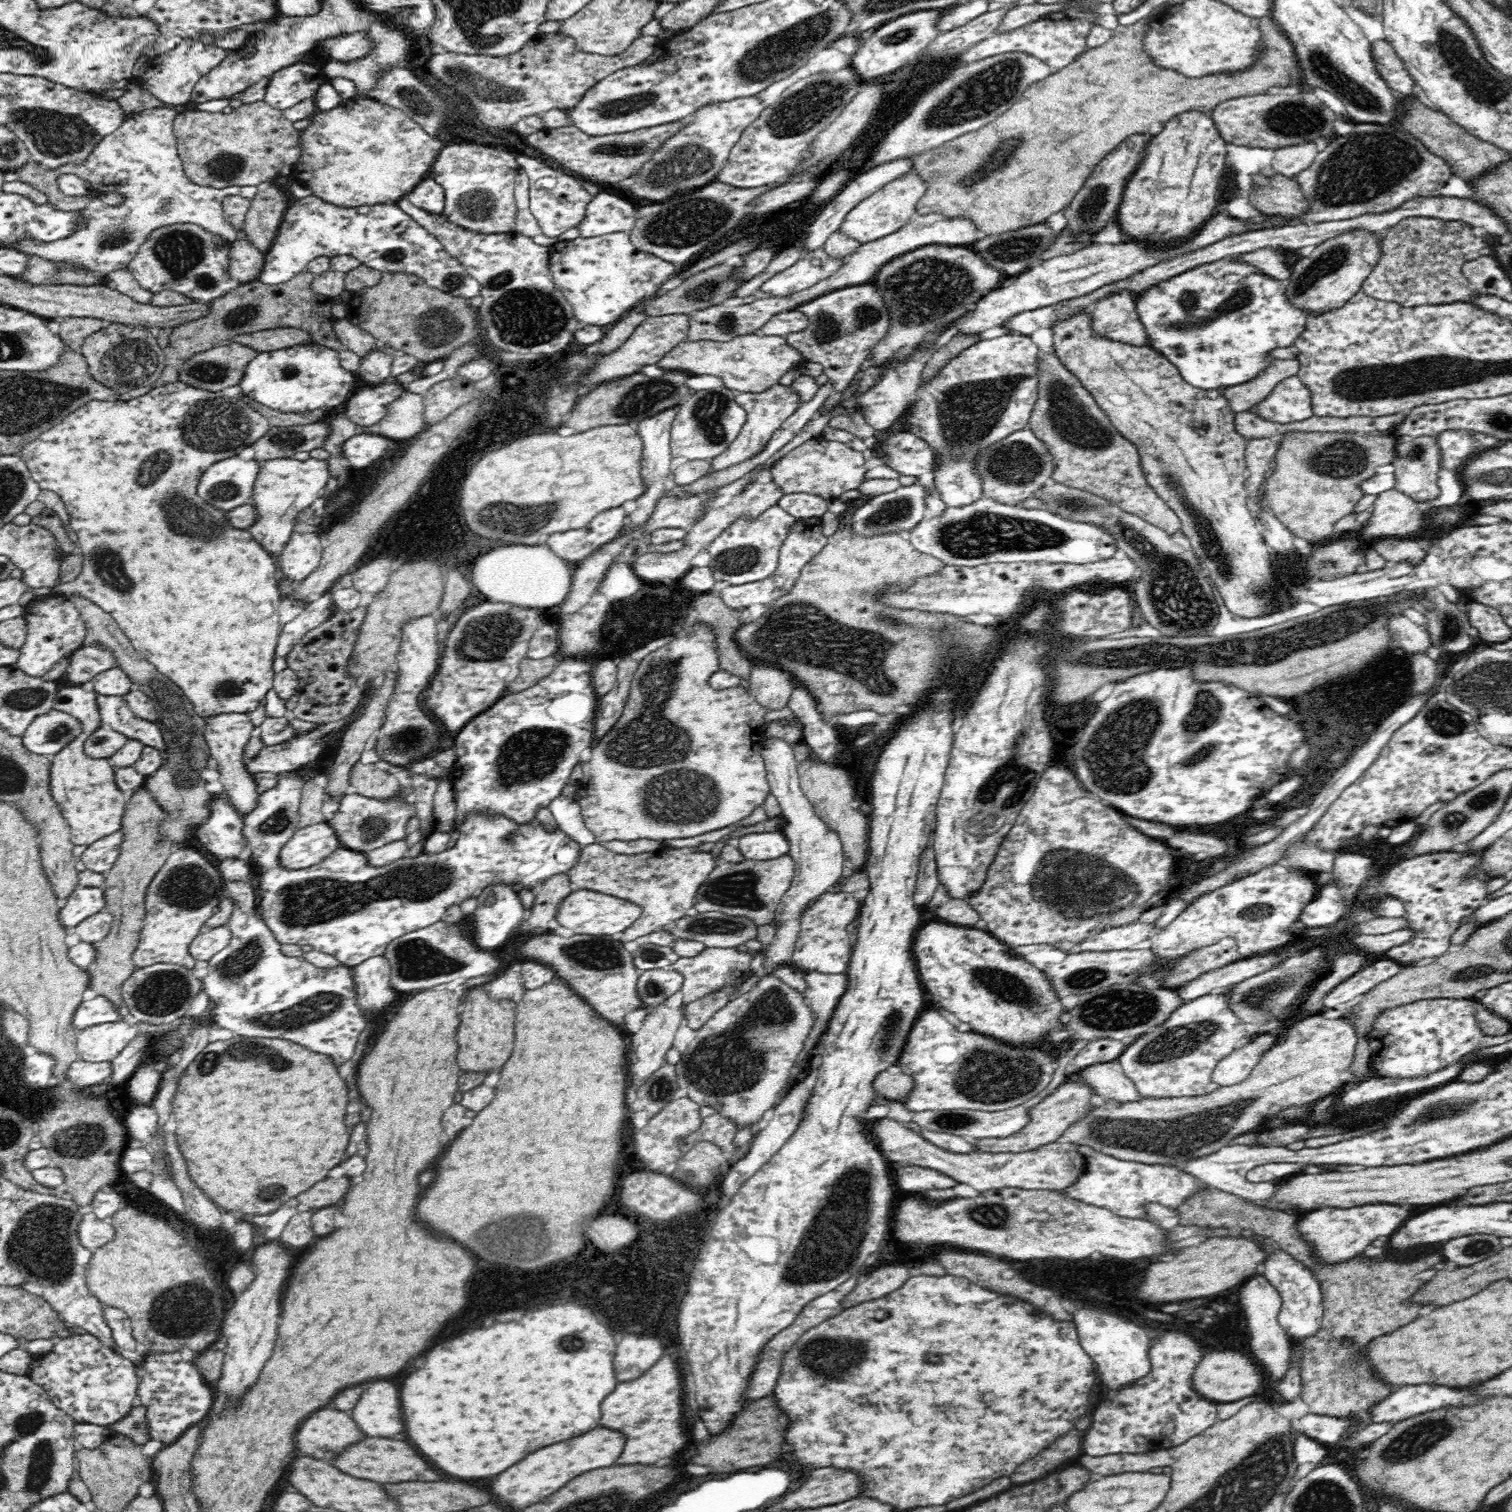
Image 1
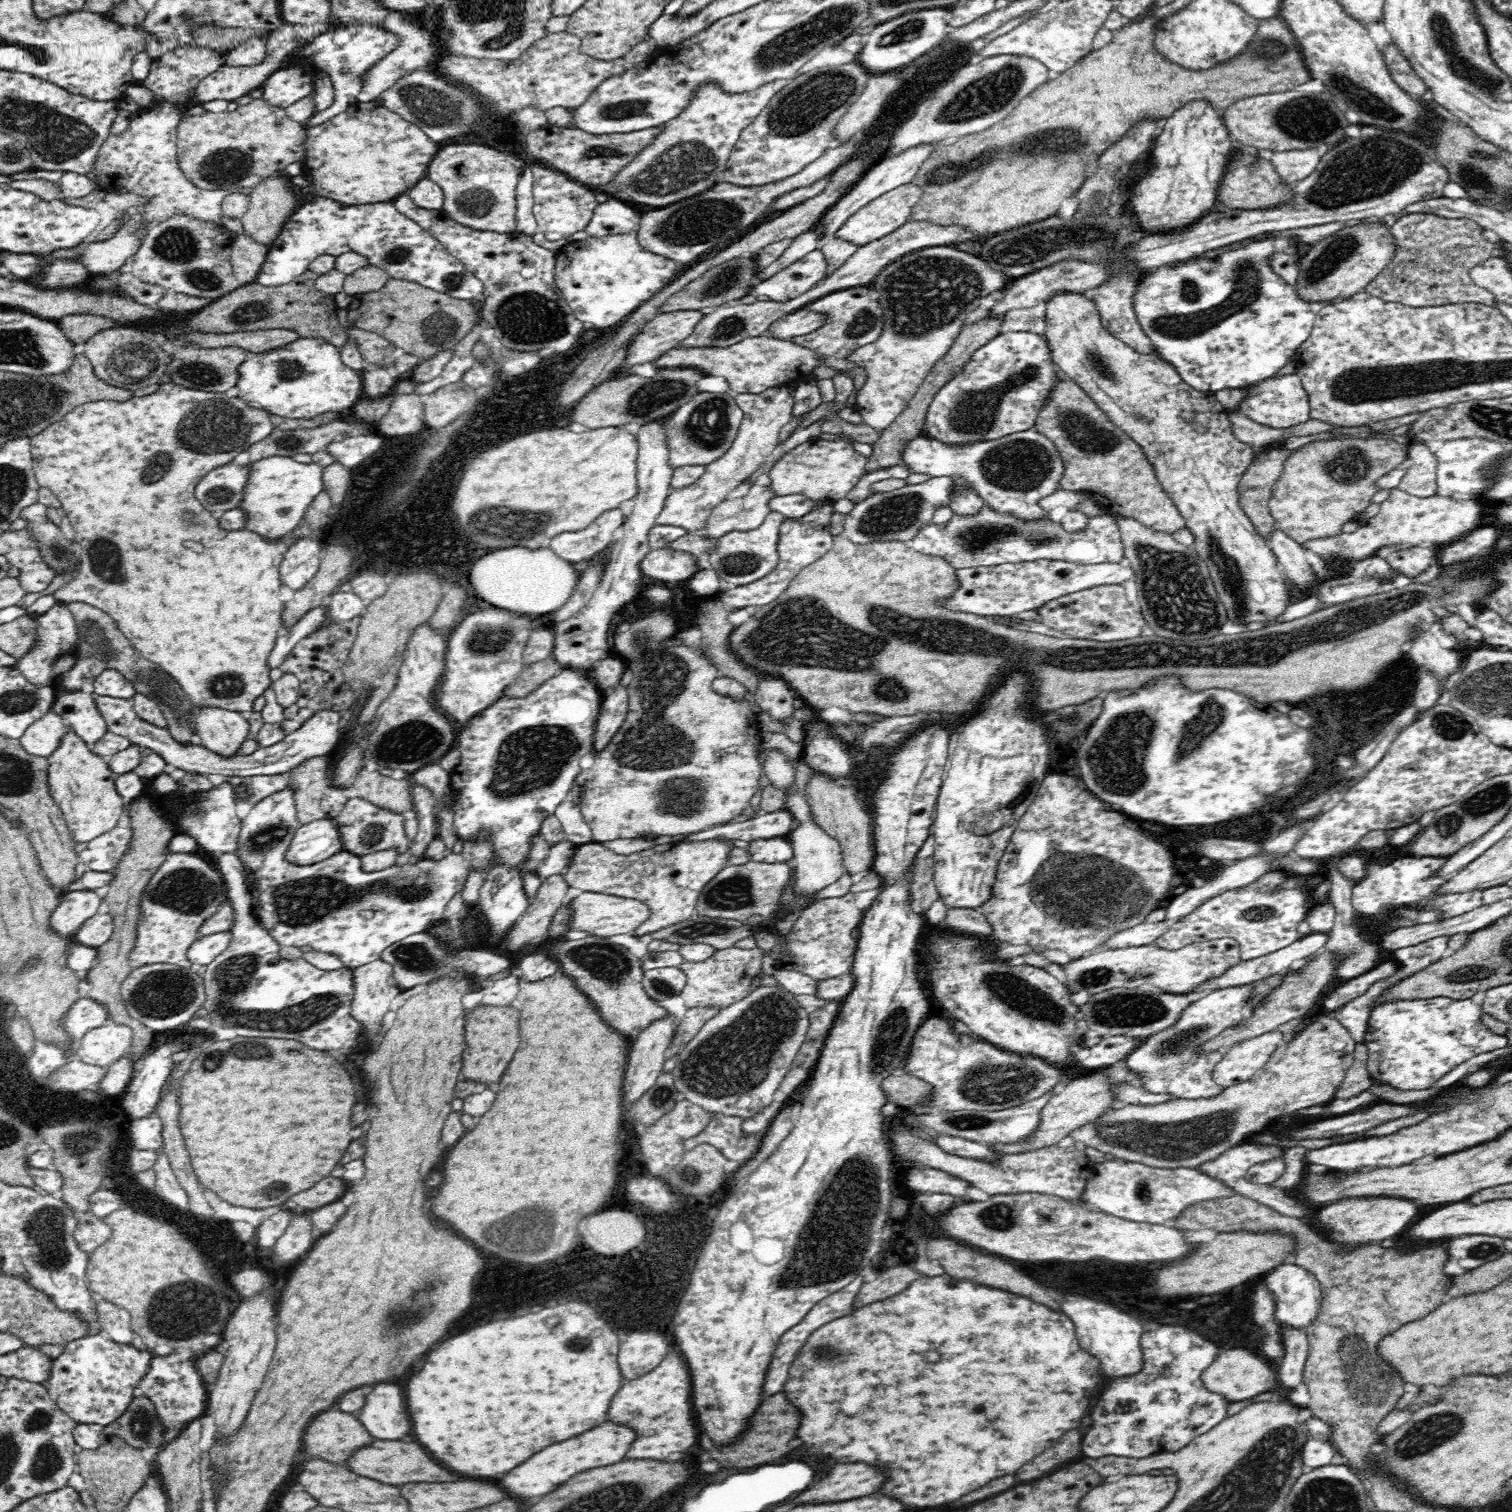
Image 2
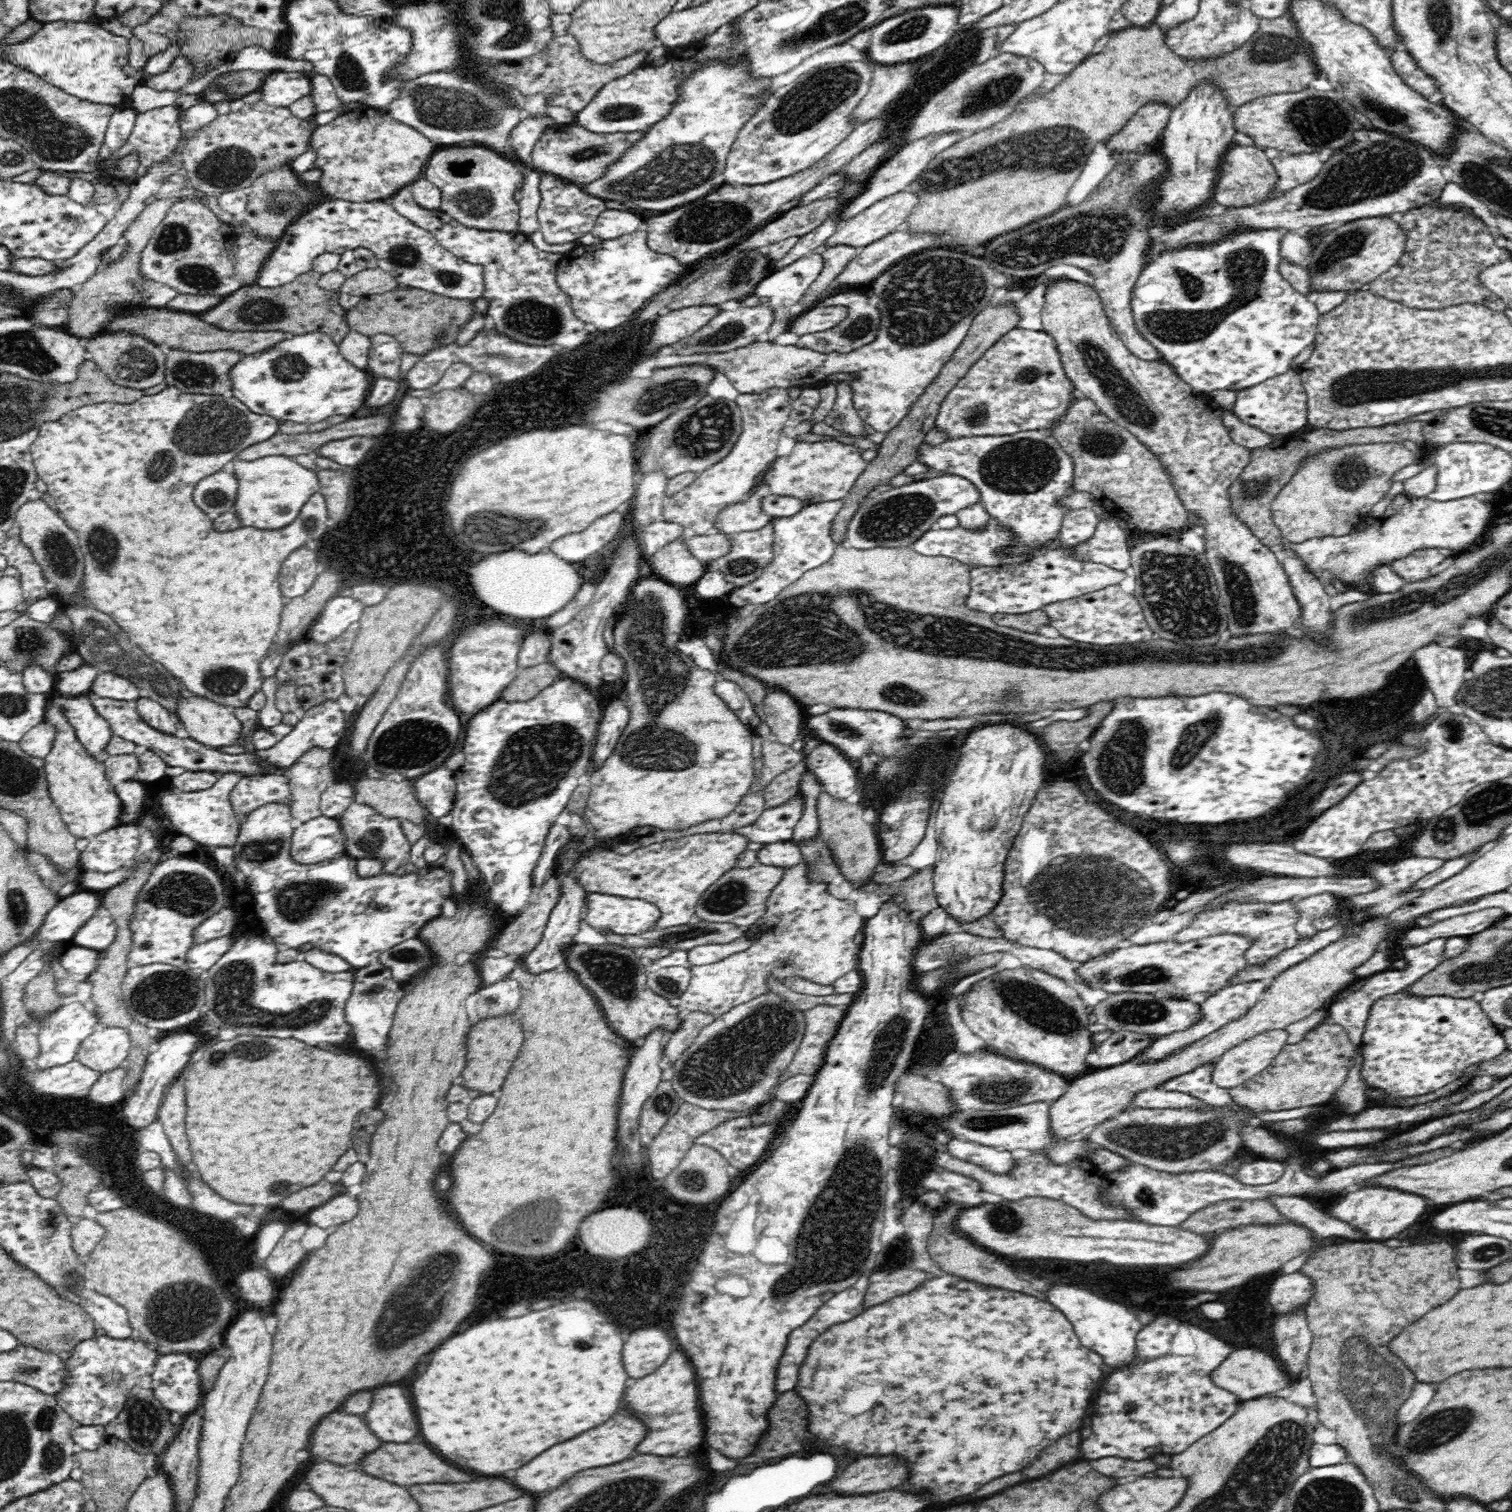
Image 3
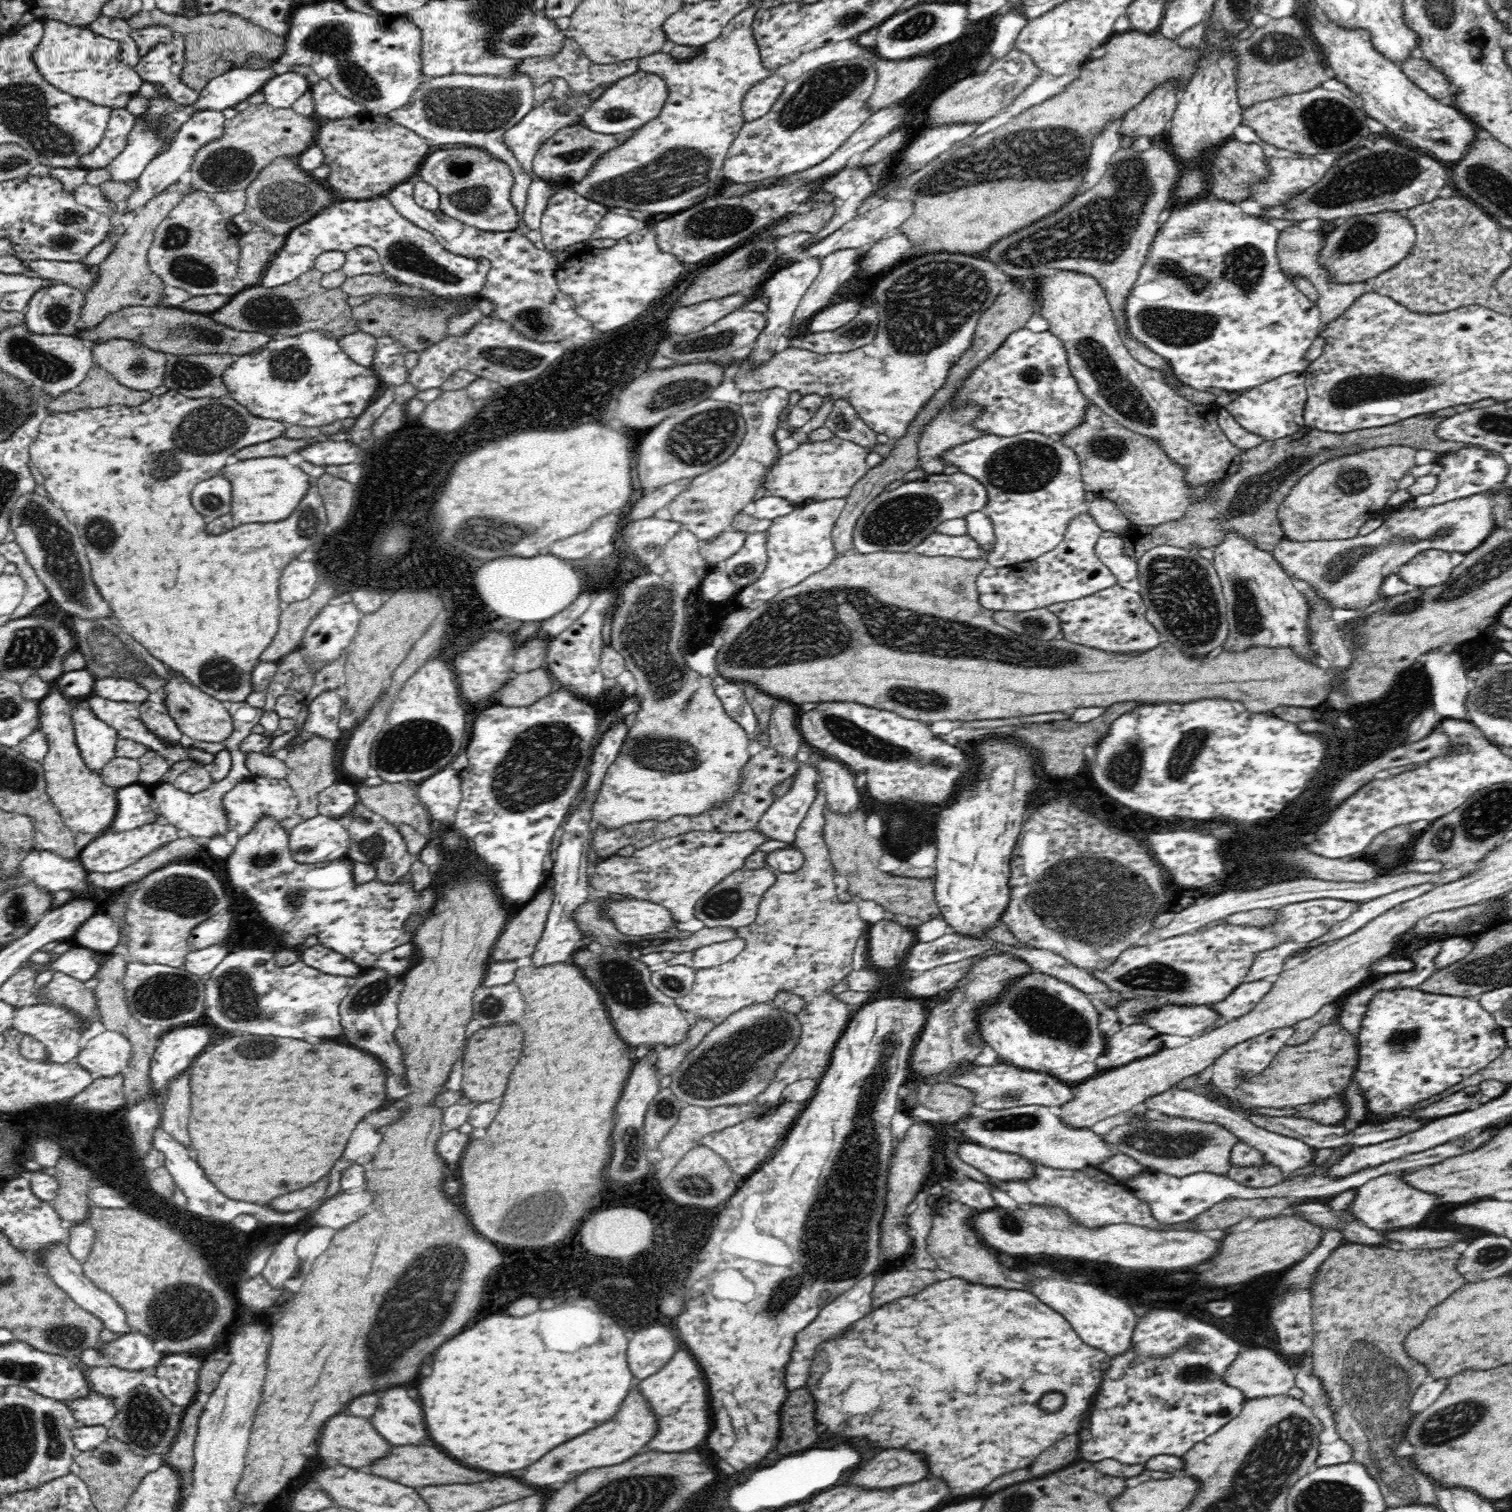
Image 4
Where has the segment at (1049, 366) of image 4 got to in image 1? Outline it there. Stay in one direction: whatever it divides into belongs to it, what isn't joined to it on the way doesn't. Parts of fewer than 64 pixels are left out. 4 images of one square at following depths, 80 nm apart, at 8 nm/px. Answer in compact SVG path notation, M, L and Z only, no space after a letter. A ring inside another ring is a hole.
M1010 332L998 338L982 338L953 358L935 379L925 385L920 384L915 392L915 400L902 414L907 415L905 426L912 434L925 440L942 461L940 470L934 472L934 483L947 508L964 508L976 504L984 496L982 480L975 470L976 456L982 448L998 443L1009 434L1029 428L1033 408L1039 399L1039 360L1038 347L1025 334Z

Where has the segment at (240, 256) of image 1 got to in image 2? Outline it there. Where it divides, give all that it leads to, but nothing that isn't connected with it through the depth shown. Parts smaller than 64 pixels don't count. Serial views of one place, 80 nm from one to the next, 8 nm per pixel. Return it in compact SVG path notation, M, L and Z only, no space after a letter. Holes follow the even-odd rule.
M245 232L234 236L231 244L231 266L240 283L247 285L257 280L269 250L268 244L256 242Z

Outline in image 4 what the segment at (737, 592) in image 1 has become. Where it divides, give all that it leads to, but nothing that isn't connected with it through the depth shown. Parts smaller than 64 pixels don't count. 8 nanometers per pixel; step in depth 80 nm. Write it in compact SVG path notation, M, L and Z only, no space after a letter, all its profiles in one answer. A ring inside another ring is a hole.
M829 499L797 506L790 514L775 518L766 532L768 562L758 580L743 587L735 598L735 607L747 608L755 600L762 603L775 598L782 590L796 586L811 574L824 570L836 557L832 531L844 510L845 499Z

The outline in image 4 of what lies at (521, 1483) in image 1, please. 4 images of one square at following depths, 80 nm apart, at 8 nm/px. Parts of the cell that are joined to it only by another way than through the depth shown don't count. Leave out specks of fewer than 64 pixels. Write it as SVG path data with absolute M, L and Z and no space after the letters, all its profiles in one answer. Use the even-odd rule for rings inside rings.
M634 1386L630 1394L626 1396L620 1412L608 1420L606 1424L594 1428L592 1432L586 1432L584 1436L576 1436L568 1440L566 1444L560 1444L552 1452L548 1452L542 1460L534 1462L522 1472L522 1480L532 1486L552 1486L556 1482L568 1482L576 1476L580 1476L588 1468L602 1468L602 1466L614 1466L622 1464L626 1458L632 1458L638 1454L650 1440L656 1436L656 1416L652 1412L652 1406L640 1396L638 1388Z

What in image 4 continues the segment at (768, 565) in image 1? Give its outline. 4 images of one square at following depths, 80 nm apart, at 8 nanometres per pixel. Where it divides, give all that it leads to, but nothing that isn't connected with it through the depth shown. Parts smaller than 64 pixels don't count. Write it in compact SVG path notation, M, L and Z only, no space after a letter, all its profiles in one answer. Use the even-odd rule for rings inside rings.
M748 533L742 548L728 560L718 563L715 568L728 574L741 587L752 584L767 567L766 540L766 533Z

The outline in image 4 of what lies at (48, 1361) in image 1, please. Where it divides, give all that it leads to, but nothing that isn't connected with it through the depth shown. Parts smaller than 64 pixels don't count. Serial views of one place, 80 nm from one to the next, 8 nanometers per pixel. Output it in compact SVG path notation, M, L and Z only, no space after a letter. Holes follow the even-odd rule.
M143 1332L126 1333L116 1341L104 1344L102 1353L96 1353L94 1349L86 1349L77 1360L81 1371L88 1366L112 1365L126 1370L146 1370L157 1368L163 1359L164 1353L154 1349L154 1342ZM91 1389L88 1398L72 1399L65 1403L72 1410L74 1419L88 1426L104 1425L105 1422L111 1422L116 1414L114 1401L98 1395L94 1389Z

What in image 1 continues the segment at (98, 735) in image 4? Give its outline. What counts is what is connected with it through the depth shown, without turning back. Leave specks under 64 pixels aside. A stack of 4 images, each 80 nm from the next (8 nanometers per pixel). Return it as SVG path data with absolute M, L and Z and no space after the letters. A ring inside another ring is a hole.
M68 685L60 689L53 708L80 721L84 739L90 738L102 726L96 692L85 692L82 685Z

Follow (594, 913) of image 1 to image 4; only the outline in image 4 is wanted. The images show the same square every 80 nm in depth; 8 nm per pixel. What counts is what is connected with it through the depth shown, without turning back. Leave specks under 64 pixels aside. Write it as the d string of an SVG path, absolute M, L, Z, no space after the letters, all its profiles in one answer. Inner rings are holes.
M640 898L614 901L607 912L620 932L634 936L668 932L679 923L667 908Z

